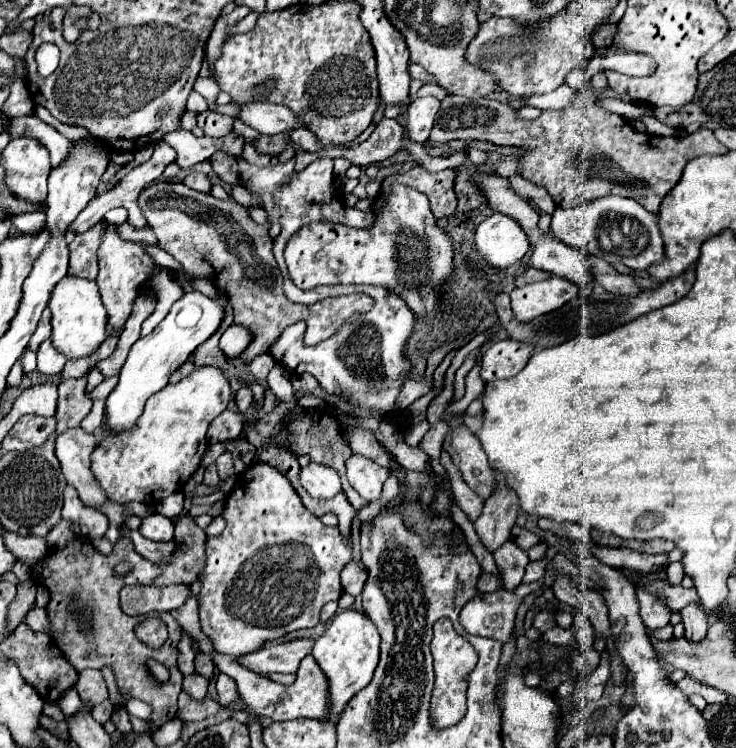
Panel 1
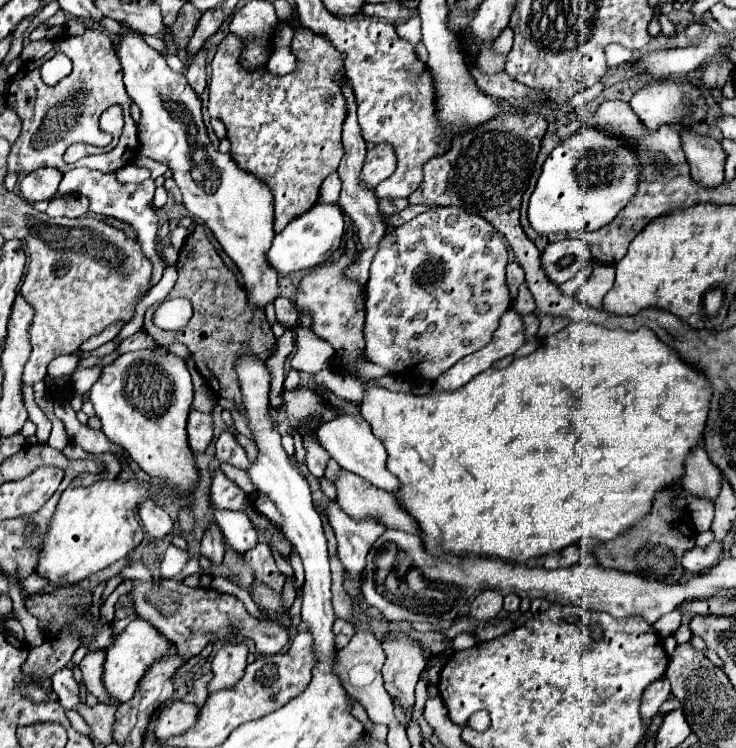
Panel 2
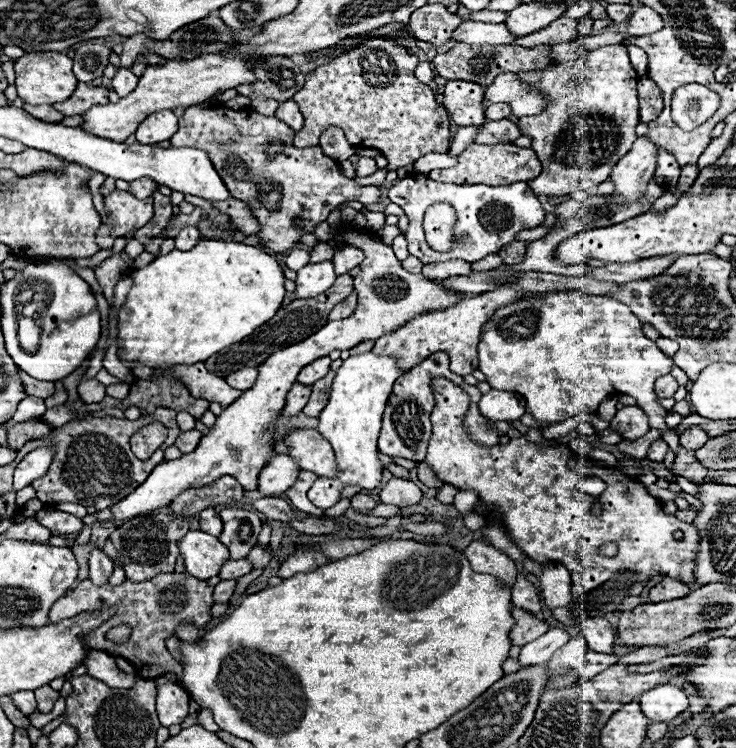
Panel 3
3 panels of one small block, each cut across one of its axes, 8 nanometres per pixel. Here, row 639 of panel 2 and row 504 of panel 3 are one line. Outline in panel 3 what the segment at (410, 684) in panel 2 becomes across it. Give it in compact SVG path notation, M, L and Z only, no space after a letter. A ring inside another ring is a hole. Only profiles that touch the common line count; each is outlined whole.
M404 478L388 480L378 496L380 496L380 502L394 504L398 508L410 506L410 504L418 504L422 500L420 488L412 480L404 480Z

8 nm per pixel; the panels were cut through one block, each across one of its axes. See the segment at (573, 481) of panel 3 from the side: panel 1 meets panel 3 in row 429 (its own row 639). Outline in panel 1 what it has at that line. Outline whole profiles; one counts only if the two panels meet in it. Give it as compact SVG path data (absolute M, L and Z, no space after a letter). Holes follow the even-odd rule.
M440 618L434 624L434 638L432 638L432 656L434 656L434 692L430 700L430 720L434 728L450 728L462 720L466 712L466 676L478 662L478 656L472 644L458 636L448 618Z

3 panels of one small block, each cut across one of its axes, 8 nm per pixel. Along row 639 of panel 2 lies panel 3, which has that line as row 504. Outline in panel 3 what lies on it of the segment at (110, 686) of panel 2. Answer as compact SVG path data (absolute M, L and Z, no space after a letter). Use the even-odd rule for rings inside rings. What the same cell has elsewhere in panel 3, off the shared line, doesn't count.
M346 226L346 230L338 234L338 238L344 238L348 246L356 246L366 254L360 266L362 272L354 276L354 288L358 292L356 312L346 320L328 322L306 340L282 348L274 352L268 360L264 360L258 366L258 378L254 386L244 390L238 400L234 400L222 410L222 414L216 416L216 424L206 436L202 436L198 448L174 462L166 460L158 464L150 472L146 482L142 482L130 496L126 496L126 500L120 500L112 506L114 520L128 520L138 514L148 514L156 508L166 506L172 496L178 496L178 492L186 488L202 488L226 474L234 476L246 490L258 490L258 476L262 468L274 456L278 456L278 452L274 450L276 420L286 406L284 396L296 382L298 372L306 364L310 364L310 360L316 360L318 356L328 356L332 350L350 350L364 340L376 340L378 336L382 336L382 332L392 332L394 328L400 328L406 320L410 320L410 316L416 316L418 312L426 312L432 308L448 308L450 304L456 304L456 300L462 300L460 294L454 294L448 288L430 282L422 274L406 272L400 266L400 260L396 260L392 248L382 244L374 234L358 230L356 226Z

